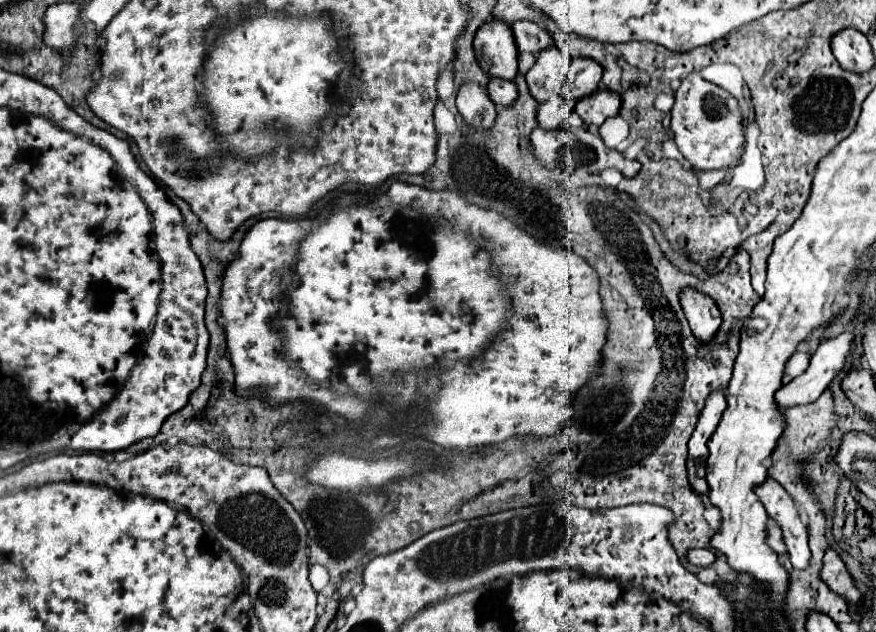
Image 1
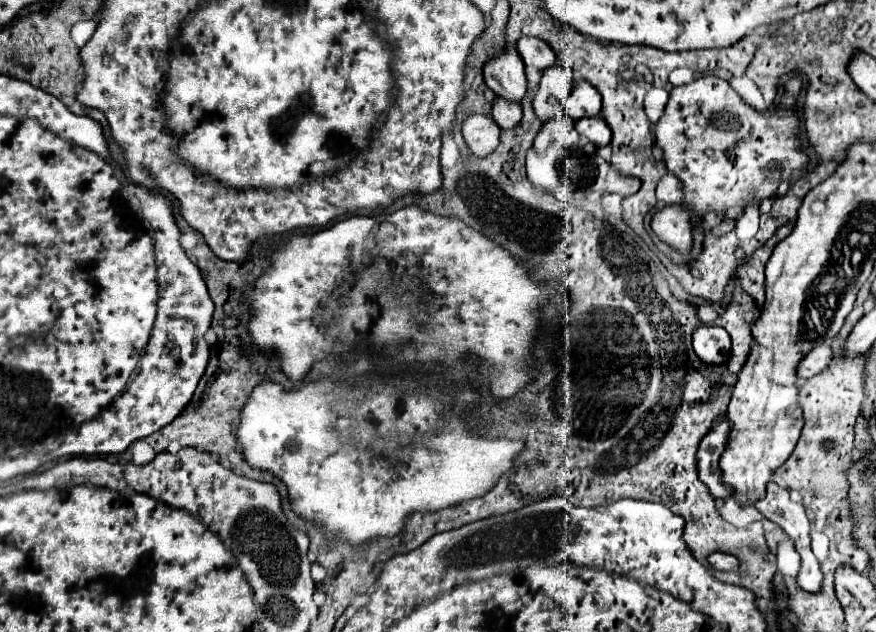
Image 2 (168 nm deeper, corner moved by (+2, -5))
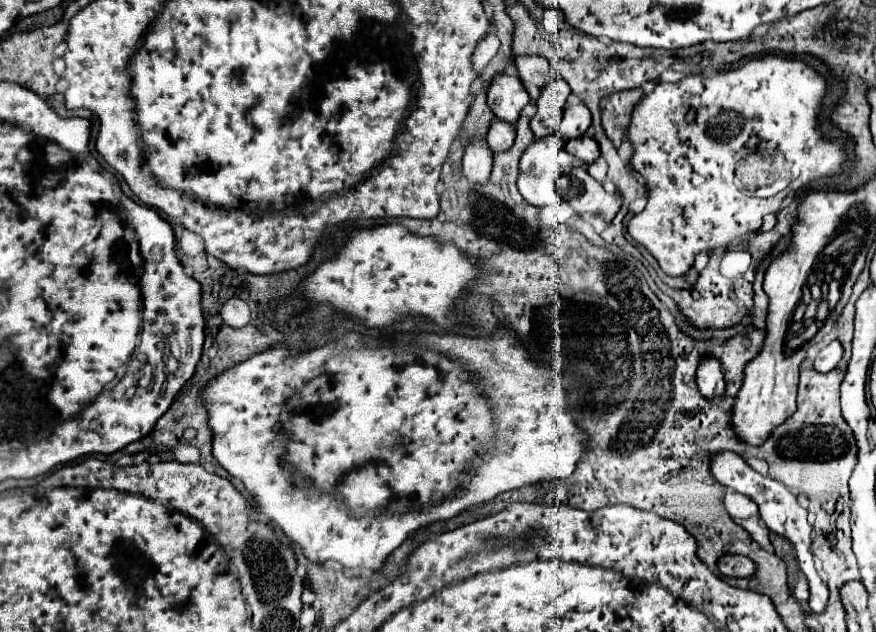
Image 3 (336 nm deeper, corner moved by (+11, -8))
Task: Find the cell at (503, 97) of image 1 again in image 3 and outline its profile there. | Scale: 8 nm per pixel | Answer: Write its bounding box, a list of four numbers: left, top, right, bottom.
[487,119,515,153]

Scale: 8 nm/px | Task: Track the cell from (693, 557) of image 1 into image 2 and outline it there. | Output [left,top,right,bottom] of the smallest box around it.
[708,552,738,570]

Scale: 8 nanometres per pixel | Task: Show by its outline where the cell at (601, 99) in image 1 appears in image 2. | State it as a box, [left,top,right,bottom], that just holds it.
[576,116,612,146]

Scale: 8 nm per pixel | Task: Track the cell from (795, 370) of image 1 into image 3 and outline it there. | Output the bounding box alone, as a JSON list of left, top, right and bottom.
[813,341,843,373]

